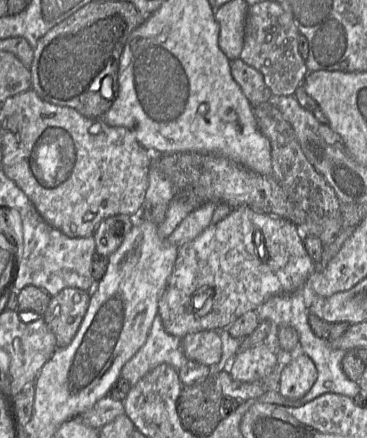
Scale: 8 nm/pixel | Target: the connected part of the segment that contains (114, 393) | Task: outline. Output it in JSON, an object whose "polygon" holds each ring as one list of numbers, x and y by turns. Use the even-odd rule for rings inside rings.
{"polygon":[[157,315,152,323,146,342,127,361,108,395,115,400,124,400,130,389,148,372,160,364,169,364,178,370,187,363,182,351,181,338,168,333]]}

